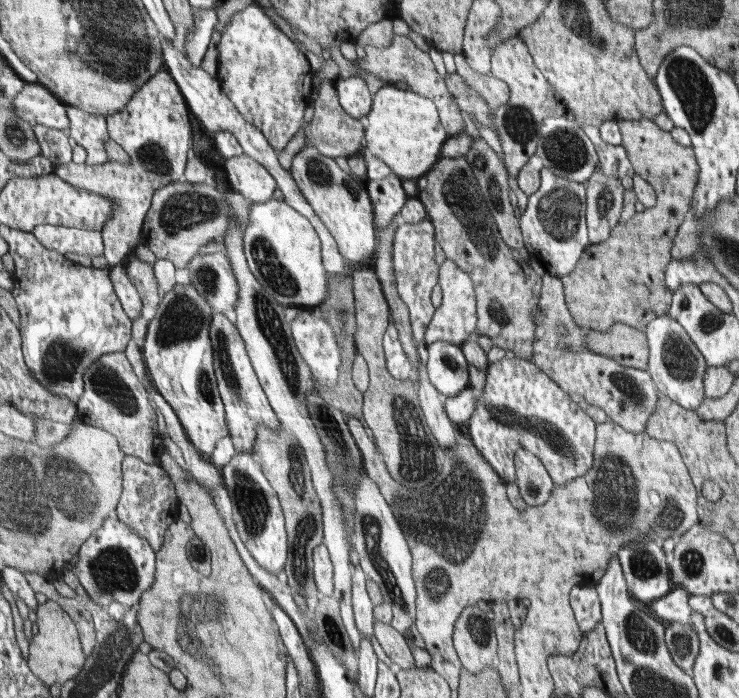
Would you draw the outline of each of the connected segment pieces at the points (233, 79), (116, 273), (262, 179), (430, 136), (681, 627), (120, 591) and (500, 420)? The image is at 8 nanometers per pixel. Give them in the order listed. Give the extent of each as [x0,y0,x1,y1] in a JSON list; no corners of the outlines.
[[217,4,312,152],[109,262,143,322],[220,153,278,203],[364,83,448,180],[665,622,699,675],[74,514,158,611],[467,356,596,485]]

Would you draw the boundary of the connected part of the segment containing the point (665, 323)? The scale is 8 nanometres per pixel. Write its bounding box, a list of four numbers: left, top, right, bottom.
[644,313,706,411]

